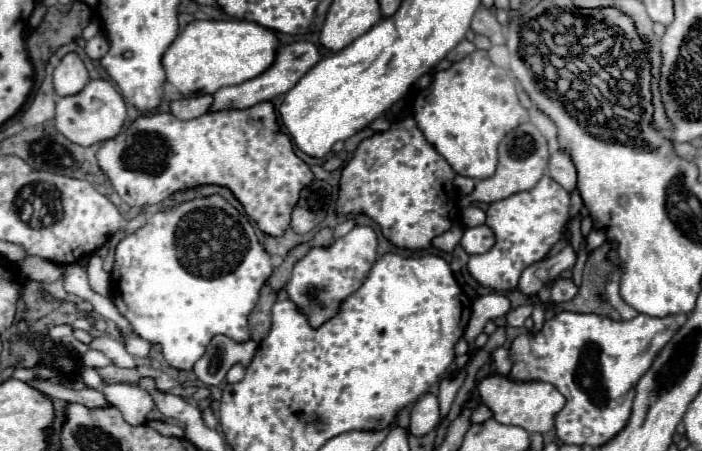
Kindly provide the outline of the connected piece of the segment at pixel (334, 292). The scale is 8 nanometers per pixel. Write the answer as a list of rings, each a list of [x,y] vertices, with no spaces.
[[[355,226],[347,236],[337,238],[327,248],[311,248],[295,268],[285,290],[289,300],[303,312],[311,328],[323,326],[337,316],[345,298],[349,298],[365,282],[369,270],[377,260],[377,236],[369,226]]]

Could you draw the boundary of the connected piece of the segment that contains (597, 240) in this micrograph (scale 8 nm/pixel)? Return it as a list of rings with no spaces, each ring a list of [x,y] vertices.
[[[591,230],[591,234],[589,234],[587,240],[585,240],[587,254],[591,254],[591,252],[593,252],[595,248],[599,248],[603,242],[605,242],[605,232],[603,232],[603,230]]]

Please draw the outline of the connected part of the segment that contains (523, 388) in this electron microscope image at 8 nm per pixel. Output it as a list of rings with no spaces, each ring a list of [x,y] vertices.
[[[493,372],[477,382],[477,394],[481,402],[491,410],[493,420],[509,426],[519,426],[527,432],[549,432],[553,428],[553,416],[565,406],[565,398],[545,382],[511,382],[505,376]]]

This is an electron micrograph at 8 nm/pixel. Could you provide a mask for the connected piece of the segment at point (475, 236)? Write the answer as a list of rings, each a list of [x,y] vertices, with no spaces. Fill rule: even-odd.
[[[485,224],[483,226],[475,226],[475,228],[467,228],[463,232],[463,238],[461,238],[461,248],[467,254],[483,254],[493,244],[495,244],[495,236],[493,236],[491,228],[485,226]]]

